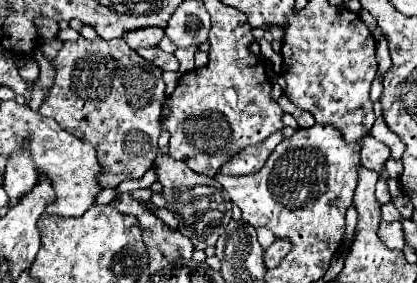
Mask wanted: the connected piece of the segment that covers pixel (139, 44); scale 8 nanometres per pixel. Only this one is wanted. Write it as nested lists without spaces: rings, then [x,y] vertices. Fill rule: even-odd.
[[[141,28],[141,30],[127,32],[123,36],[123,40],[131,48],[147,48],[147,46],[157,46],[163,36],[165,36],[165,30],[163,28]]]

